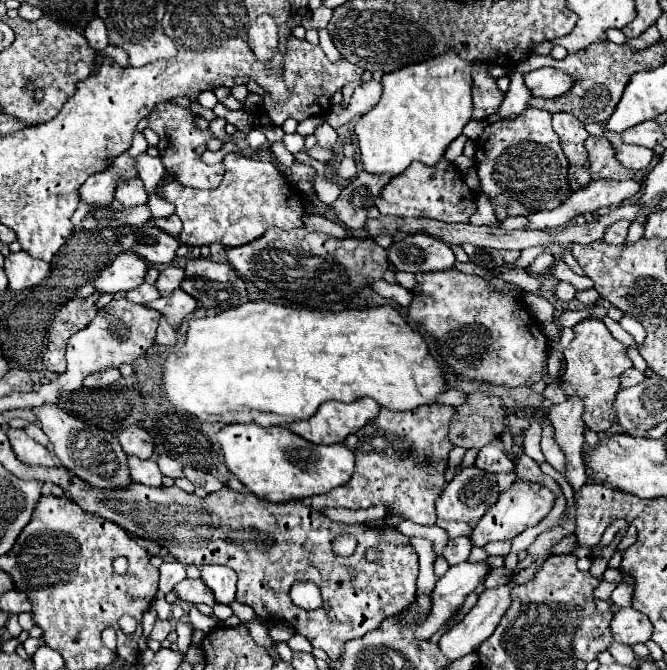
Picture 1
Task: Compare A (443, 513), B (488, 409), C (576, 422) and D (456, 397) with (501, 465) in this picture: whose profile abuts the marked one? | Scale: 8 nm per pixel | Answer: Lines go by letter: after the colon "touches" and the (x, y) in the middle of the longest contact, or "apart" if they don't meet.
A: touches (484, 469)
B: touches (488, 442)
C: apart
D: apart

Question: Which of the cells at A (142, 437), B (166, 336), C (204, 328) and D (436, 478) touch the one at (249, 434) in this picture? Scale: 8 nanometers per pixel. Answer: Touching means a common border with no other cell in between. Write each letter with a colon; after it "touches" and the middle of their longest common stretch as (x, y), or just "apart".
A: apart
B: apart
C: touches (256, 424)
D: touches (348, 479)

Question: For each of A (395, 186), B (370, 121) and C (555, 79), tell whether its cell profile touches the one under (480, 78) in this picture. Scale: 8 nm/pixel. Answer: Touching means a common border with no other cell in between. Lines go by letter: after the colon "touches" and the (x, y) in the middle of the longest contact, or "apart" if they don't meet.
A: apart
B: touches (471, 92)
C: apart

